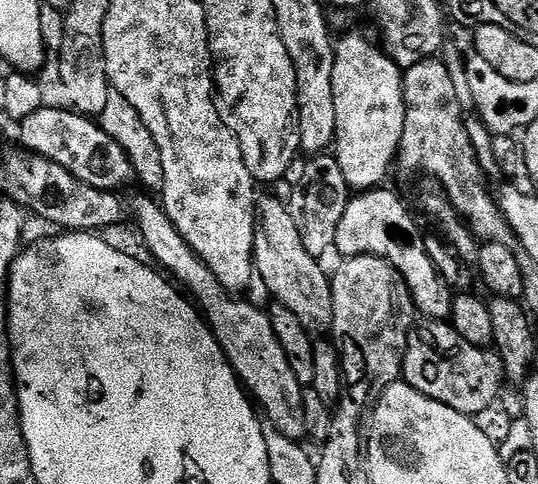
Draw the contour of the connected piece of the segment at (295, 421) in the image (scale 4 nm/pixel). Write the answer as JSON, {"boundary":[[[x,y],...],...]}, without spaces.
{"boundary":[[[143,195],[147,196],[133,197],[131,204],[129,200],[129,216],[130,219],[131,216],[135,219],[135,224],[143,235],[143,244],[151,251],[150,259],[164,273],[174,277],[193,297],[203,319],[211,327],[211,333],[227,356],[232,370],[238,374],[240,384],[254,397],[265,416],[267,411],[266,419],[277,430],[281,430],[285,438],[302,441],[308,435],[303,405],[305,388],[297,382],[297,374],[293,374],[289,358],[285,358],[285,350],[281,350],[281,342],[277,342],[277,334],[273,334],[270,315],[264,309],[262,312],[257,305],[243,300],[247,298],[227,292],[225,286],[217,282],[217,274],[213,274],[213,270],[209,270],[209,266],[205,266],[205,262],[201,262],[201,258],[188,246],[185,238],[181,238],[177,226],[173,226],[164,212],[162,203],[156,197],[155,200],[151,197],[154,195]]]}

